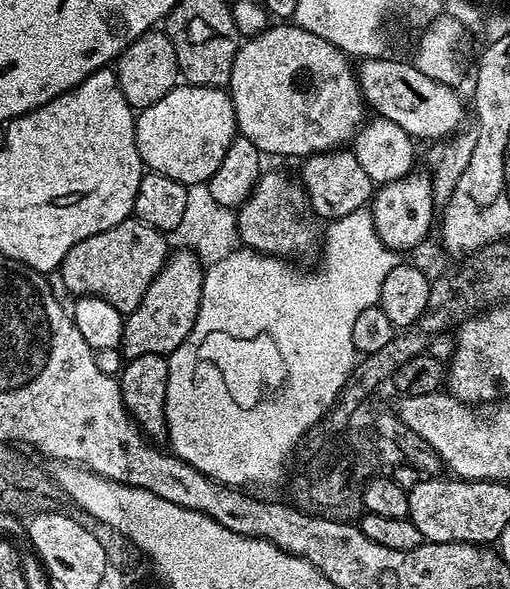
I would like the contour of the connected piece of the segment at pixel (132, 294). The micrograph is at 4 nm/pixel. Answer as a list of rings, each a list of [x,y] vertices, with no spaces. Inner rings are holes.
[[[128,219],[117,223],[117,227],[109,227],[109,231],[101,231],[101,235],[89,235],[89,239],[81,239],[65,255],[59,265],[61,281],[65,282],[68,291],[75,297],[103,297],[105,303],[113,303],[118,313],[129,314],[138,307],[145,291],[153,279],[163,270],[163,264],[169,256],[168,238],[159,229],[154,229],[138,219]]]

